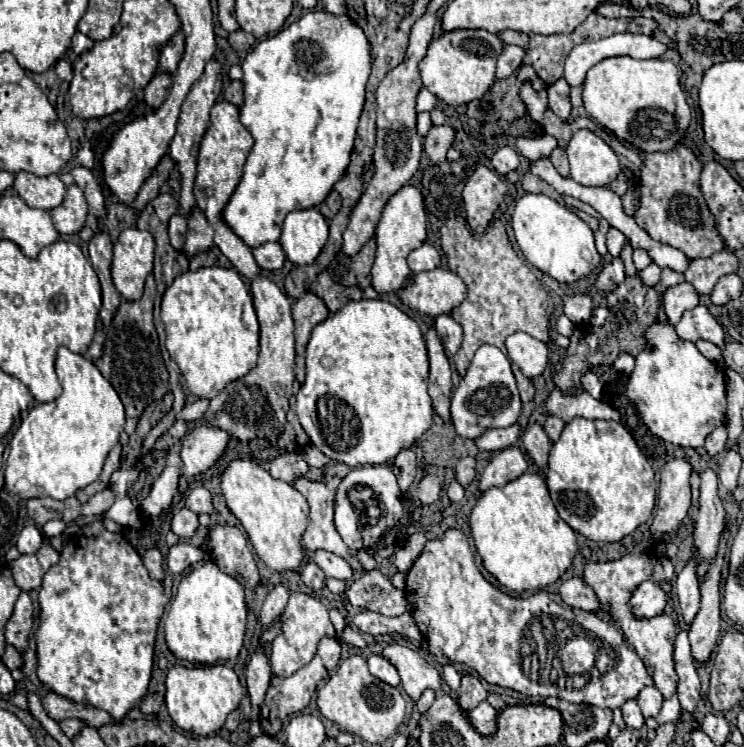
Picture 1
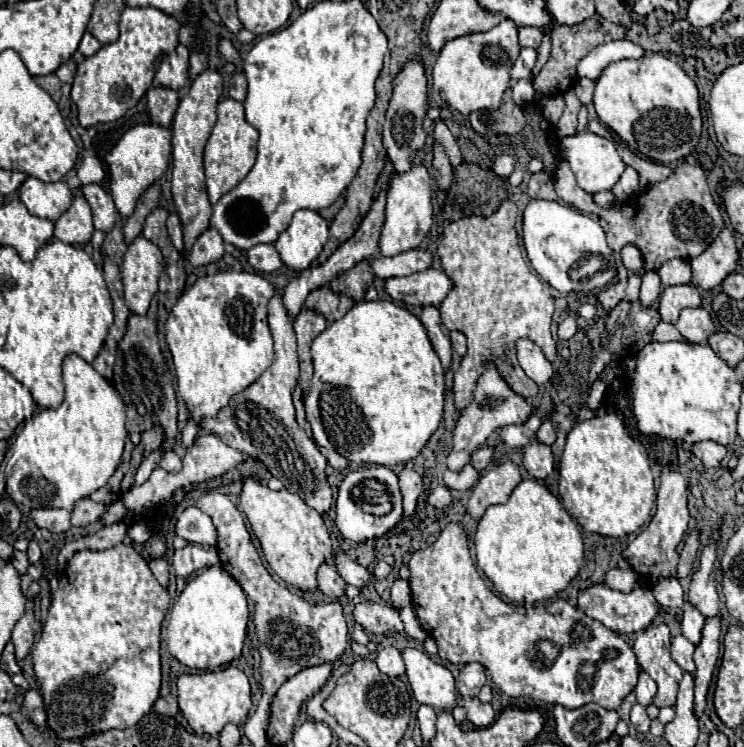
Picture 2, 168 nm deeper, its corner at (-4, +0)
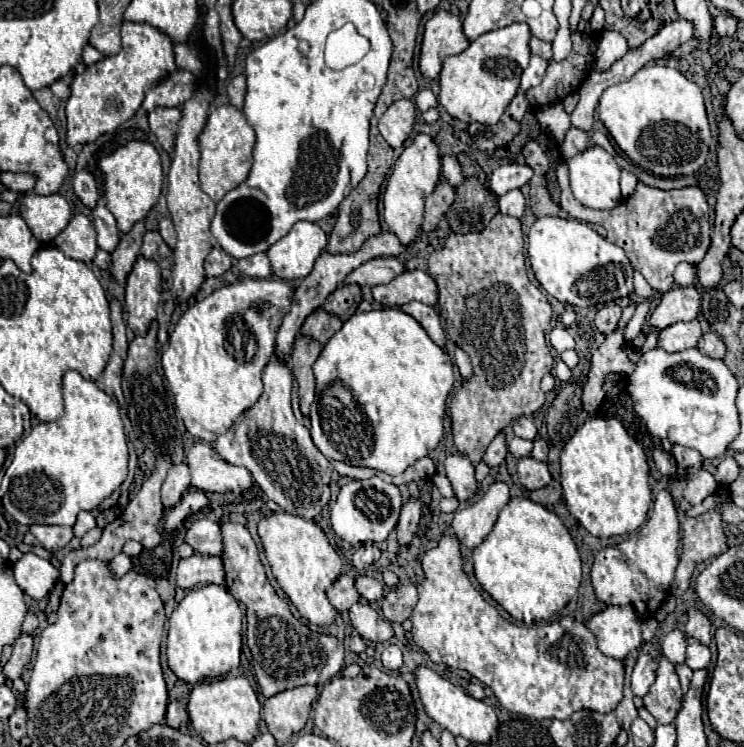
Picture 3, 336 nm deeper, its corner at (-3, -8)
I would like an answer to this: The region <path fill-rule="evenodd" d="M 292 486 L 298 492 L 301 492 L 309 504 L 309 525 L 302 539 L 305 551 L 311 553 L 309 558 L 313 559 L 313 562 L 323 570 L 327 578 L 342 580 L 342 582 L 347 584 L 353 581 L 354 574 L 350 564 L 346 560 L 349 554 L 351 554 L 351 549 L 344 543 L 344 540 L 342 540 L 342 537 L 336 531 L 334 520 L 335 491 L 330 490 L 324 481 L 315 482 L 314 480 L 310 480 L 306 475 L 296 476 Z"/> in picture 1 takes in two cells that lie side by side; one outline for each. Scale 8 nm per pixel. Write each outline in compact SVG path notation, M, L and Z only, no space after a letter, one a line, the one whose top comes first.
M306 475L296 476L292 486L301 492L309 504L309 525L302 539L305 551L327 550L347 559L351 549L335 526L335 491L330 490L324 481L315 482Z
M315 550L309 558L323 570L327 578L342 580L347 584L354 579L352 568L344 557L327 550Z

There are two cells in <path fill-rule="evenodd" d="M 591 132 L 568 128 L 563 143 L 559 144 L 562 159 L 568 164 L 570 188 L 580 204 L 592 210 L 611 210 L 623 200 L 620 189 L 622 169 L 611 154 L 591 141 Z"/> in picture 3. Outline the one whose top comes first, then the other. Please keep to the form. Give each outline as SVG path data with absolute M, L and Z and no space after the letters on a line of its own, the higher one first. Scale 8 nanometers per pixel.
M568 128L563 143L559 144L560 153L563 160L569 160L584 149L591 148L594 143L591 141L591 132L578 130L577 128Z
M593 145L565 160L570 172L570 188L580 204L592 210L611 210L623 200L620 189L620 175L622 169L611 154L601 146Z

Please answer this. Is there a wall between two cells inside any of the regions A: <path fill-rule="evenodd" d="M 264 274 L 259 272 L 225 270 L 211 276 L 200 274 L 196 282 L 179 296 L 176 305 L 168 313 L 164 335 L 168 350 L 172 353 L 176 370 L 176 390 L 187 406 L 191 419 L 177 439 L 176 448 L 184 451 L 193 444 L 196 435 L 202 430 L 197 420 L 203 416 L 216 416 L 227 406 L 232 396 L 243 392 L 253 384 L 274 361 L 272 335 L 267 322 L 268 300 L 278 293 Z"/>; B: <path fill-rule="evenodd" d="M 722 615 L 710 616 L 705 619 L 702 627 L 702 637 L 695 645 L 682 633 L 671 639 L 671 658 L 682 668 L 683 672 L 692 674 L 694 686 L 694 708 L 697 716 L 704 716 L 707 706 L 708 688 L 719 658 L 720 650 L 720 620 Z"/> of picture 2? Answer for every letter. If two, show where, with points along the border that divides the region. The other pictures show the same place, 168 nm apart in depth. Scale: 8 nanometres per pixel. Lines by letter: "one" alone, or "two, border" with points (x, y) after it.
A: one
B: two, border (695, 645), (692, 654), (695, 666), (693, 675)

